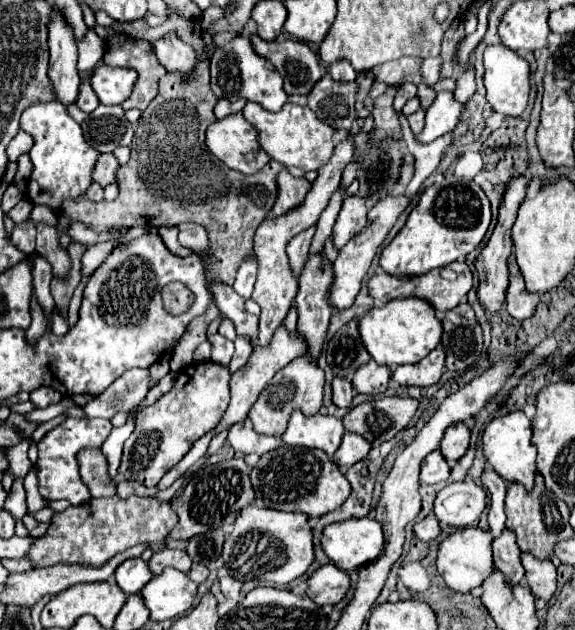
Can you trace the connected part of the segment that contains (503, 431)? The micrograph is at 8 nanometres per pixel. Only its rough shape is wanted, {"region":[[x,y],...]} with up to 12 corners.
{"region":[[523,412],[495,418],[483,432],[489,466],[533,490],[535,446]]}

